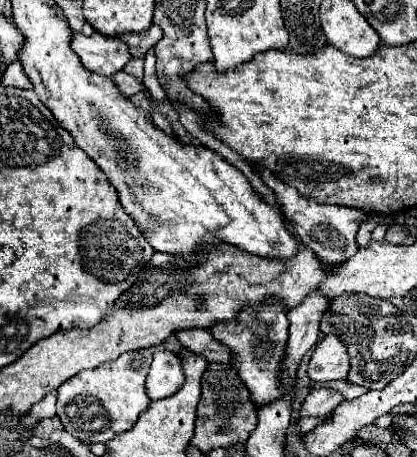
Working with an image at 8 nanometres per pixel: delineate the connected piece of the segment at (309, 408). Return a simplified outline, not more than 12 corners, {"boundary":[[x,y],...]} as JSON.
{"boundary":[[314,388],[302,416],[328,416],[344,402],[334,388]]}

